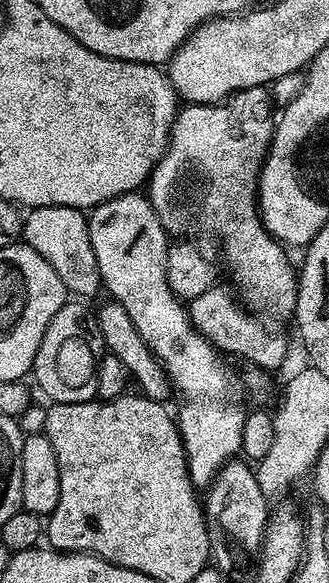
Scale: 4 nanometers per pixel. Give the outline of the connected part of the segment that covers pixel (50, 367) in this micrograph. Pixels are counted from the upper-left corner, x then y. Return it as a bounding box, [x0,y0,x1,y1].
[32,300,104,403]

